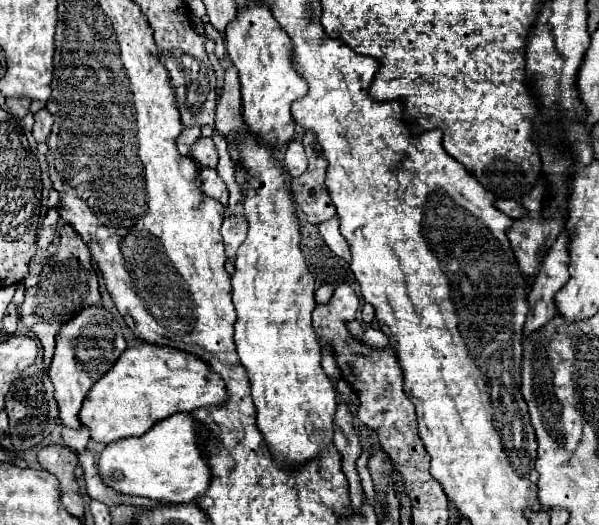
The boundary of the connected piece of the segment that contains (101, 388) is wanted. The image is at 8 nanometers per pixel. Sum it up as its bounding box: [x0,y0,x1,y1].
[80,342,226,444]

